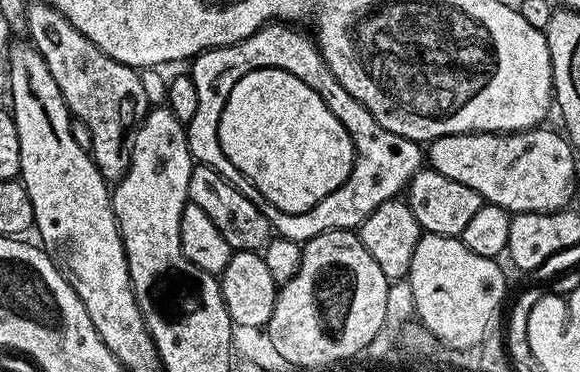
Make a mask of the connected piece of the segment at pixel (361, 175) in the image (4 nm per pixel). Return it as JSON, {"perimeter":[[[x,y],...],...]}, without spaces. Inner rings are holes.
{"perimeter":[[[281,22],[267,24],[246,40],[222,48],[212,48],[193,57],[191,75],[199,102],[195,105],[195,115],[185,124],[185,137],[194,161],[215,170],[223,179],[231,182],[235,190],[251,198],[255,206],[259,206],[263,218],[267,218],[270,229],[280,239],[304,242],[336,228],[360,229],[361,223],[367,218],[367,214],[371,214],[371,210],[383,206],[383,202],[398,199],[399,194],[408,189],[413,176],[423,167],[423,148],[418,141],[391,134],[391,130],[383,130],[383,126],[375,122],[373,115],[358,100],[351,98],[351,94],[347,94],[343,86],[339,86],[335,74],[331,74],[312,35],[305,33],[304,36],[303,33],[292,32],[289,28],[292,27]],[[254,68],[281,68],[302,79],[311,90],[319,94],[319,98],[326,103],[353,138],[356,152],[353,172],[341,188],[327,194],[305,213],[287,214],[273,206],[267,198],[261,196],[256,186],[228,161],[227,155],[223,154],[220,148],[217,131],[228,95],[231,94],[232,87]]]}

